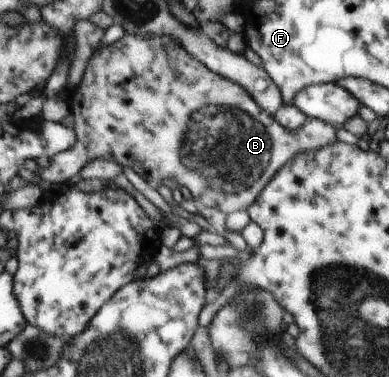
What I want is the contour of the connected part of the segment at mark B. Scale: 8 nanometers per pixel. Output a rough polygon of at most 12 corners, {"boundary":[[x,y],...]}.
{"boundary":[[124,36],[72,94],[90,159],[176,180],[199,206],[246,211],[296,154],[288,130],[169,36]]}

